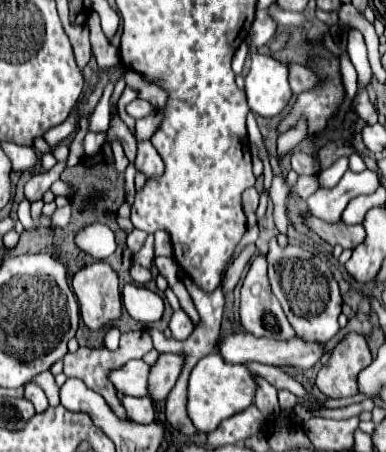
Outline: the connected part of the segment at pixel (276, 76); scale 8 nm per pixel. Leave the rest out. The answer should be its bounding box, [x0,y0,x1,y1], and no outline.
[244,54,292,116]

